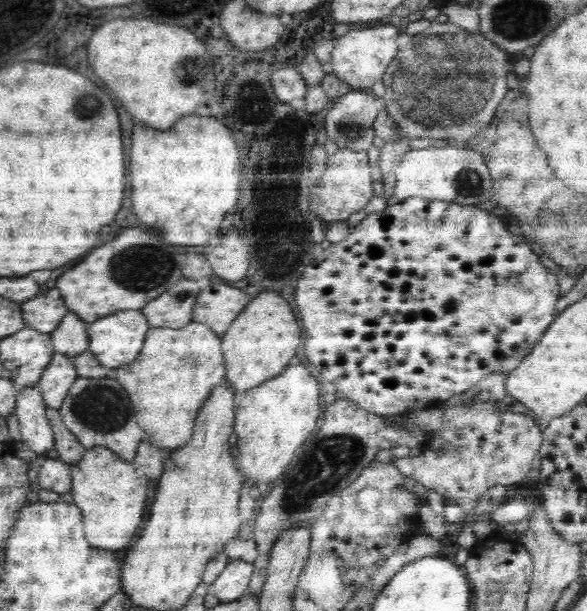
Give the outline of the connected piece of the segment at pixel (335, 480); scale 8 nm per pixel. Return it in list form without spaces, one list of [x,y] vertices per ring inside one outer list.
[[[338,399],[327,405],[316,439],[312,447],[300,461],[308,461],[301,465],[299,461],[292,471],[288,471],[282,480],[278,480],[270,494],[258,502],[256,518],[247,528],[248,535],[256,540],[258,557],[253,563],[253,574],[249,583],[249,593],[260,595],[264,587],[269,564],[271,547],[278,536],[287,529],[300,524],[310,524],[322,515],[330,498],[345,487],[350,486],[362,474],[362,471],[372,465],[378,451],[394,449],[398,445],[406,445],[419,452],[426,441],[427,431],[421,427],[399,427],[386,425],[382,416],[361,409],[353,400]]]

